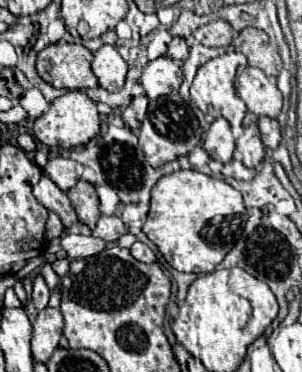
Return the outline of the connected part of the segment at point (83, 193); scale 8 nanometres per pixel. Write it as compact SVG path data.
M78 181L70 191L68 191L68 197L78 213L78 219L84 221L90 229L96 227L96 221L100 219L100 211L98 211L98 195L96 195L96 189L86 183L86 181Z

